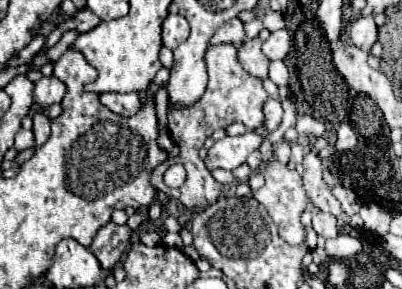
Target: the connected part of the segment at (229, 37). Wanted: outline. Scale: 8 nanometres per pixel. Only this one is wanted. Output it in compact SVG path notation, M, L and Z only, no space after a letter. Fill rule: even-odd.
M232 19L228 21L224 27L220 27L214 37L210 39L210 45L218 45L218 43L232 43L234 47L240 47L244 41L244 25L240 19Z

